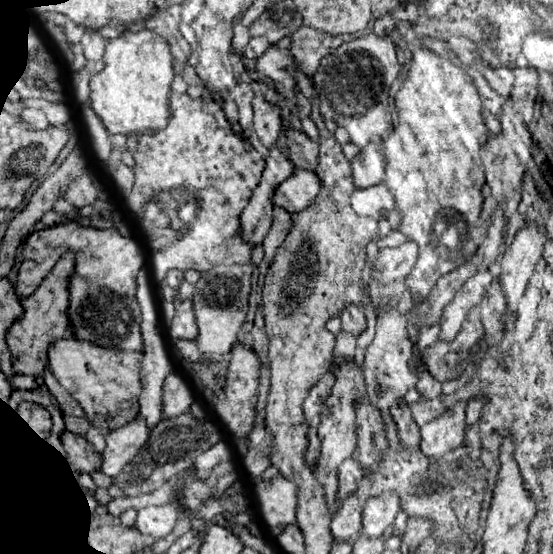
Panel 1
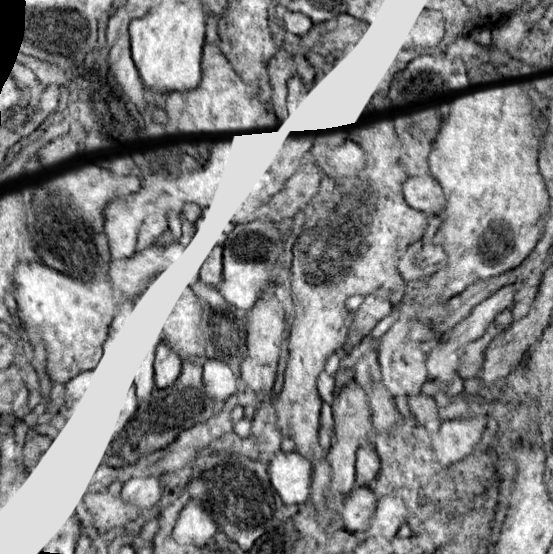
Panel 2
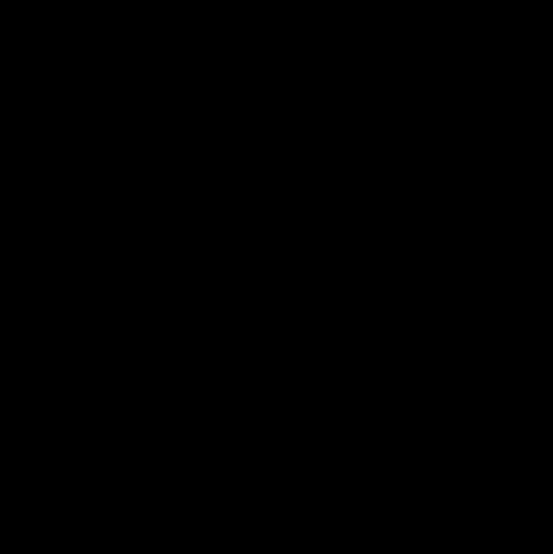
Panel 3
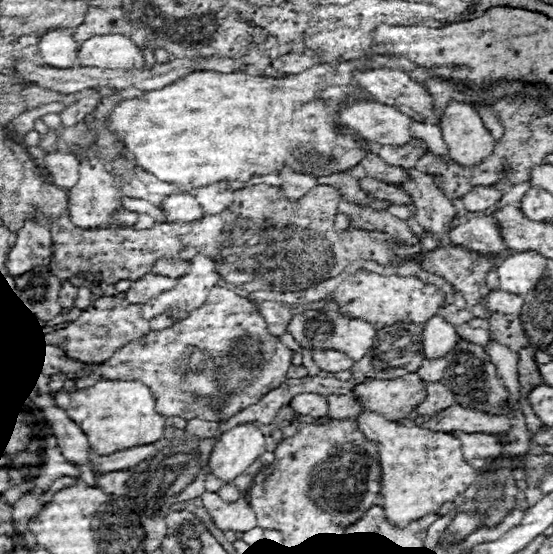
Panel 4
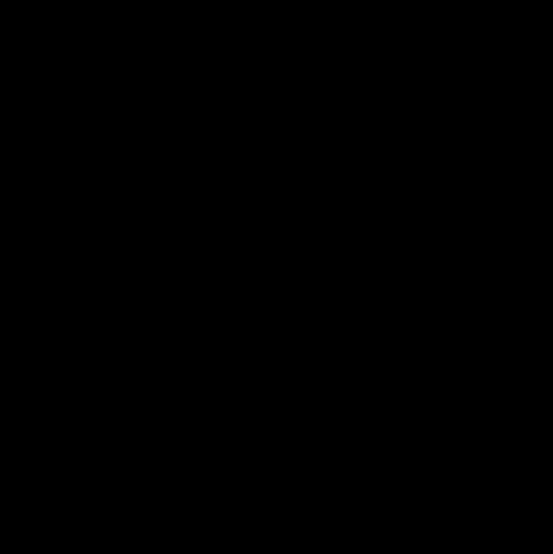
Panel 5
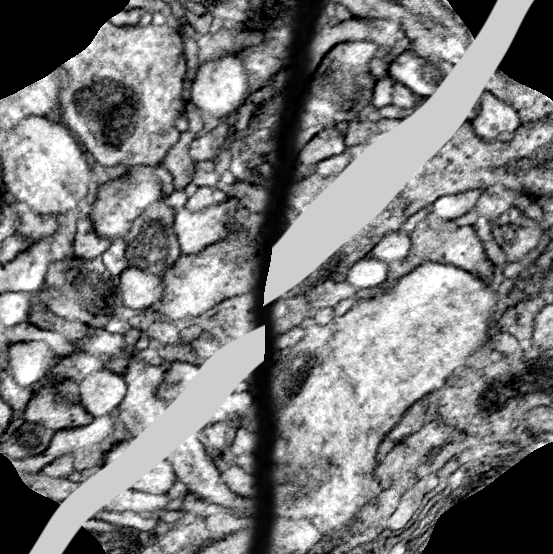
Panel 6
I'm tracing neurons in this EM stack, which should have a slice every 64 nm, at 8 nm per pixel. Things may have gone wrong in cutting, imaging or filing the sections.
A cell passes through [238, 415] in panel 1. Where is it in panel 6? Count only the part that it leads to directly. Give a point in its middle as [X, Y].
[194, 285]

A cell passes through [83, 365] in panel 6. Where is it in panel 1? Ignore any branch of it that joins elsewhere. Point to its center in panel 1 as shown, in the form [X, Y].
[255, 463]

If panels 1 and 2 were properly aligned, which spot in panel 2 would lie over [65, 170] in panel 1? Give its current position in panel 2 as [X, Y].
[47, 137]

